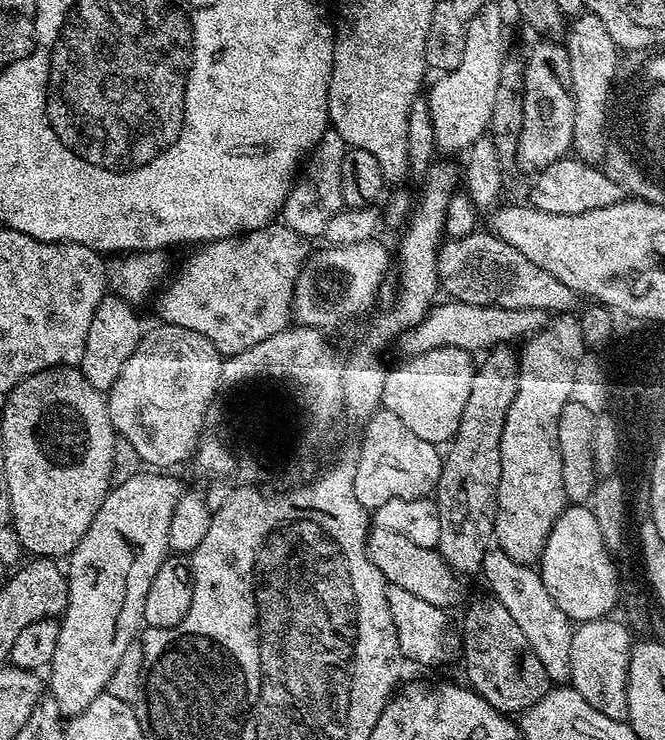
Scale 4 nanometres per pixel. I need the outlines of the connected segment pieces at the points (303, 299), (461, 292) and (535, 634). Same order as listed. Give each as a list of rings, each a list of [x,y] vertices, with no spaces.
[[[373,238],[356,244],[328,246],[320,260],[309,259],[302,269],[302,279],[295,289],[292,306],[301,325],[328,330],[364,312],[380,292],[384,275],[389,275],[388,252]]]
[[[474,232],[454,240],[447,239],[440,248],[437,277],[448,296],[470,305],[528,310],[538,308],[554,314],[577,313],[583,302],[580,294],[551,274],[530,262],[516,247],[495,233]]]
[[[492,548],[484,555],[481,573],[490,583],[493,597],[502,602],[514,622],[521,627],[522,634],[526,635],[526,640],[545,667],[549,681],[569,683],[572,676],[574,624],[554,602],[539,571],[513,560],[508,552]]]

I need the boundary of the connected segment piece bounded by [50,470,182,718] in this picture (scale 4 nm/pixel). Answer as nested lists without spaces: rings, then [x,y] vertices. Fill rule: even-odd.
[[[141,470],[126,482],[115,485],[102,502],[98,514],[94,514],[94,522],[90,522],[86,534],[67,557],[68,605],[59,621],[58,646],[54,646],[54,658],[50,665],[50,694],[58,702],[60,714],[65,718],[82,714],[94,698],[105,695],[110,677],[118,667],[126,646],[141,635],[146,596],[150,594],[150,584],[154,582],[154,574],[158,574],[158,566],[162,566],[169,555],[170,518],[174,518],[174,506],[182,495],[179,482],[168,475],[172,474]]]

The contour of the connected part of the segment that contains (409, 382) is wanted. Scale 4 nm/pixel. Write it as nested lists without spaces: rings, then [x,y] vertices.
[[[442,346],[405,359],[406,362],[387,371],[381,407],[401,418],[423,441],[437,446],[449,443],[460,428],[466,402],[472,393],[476,369],[472,358],[471,351]]]

